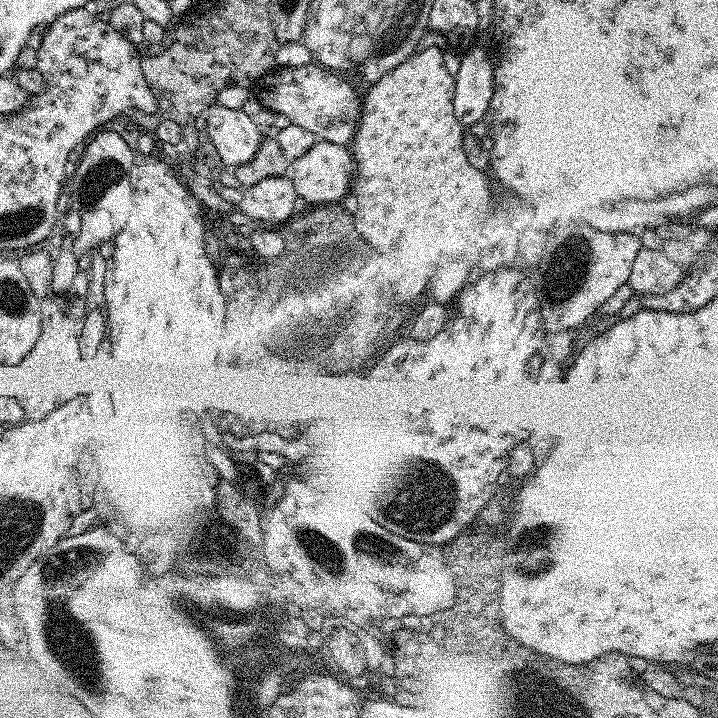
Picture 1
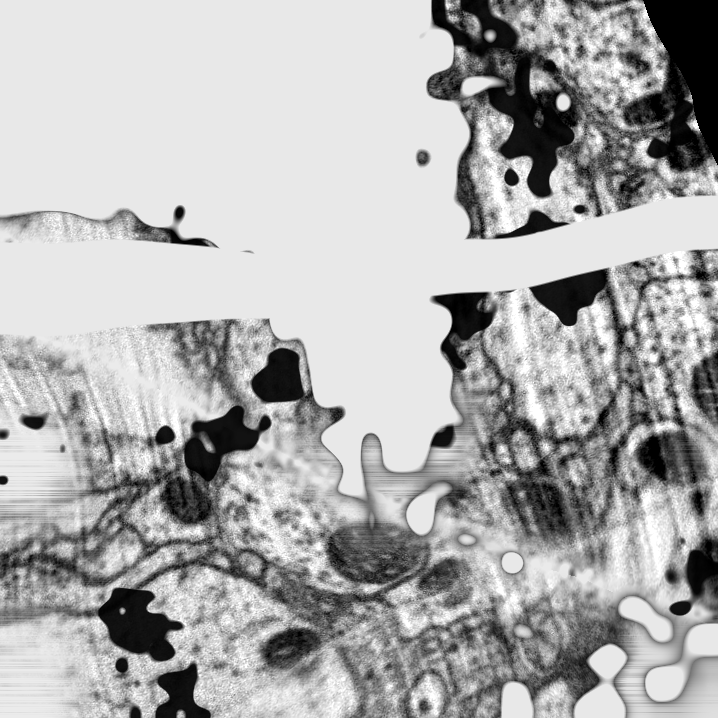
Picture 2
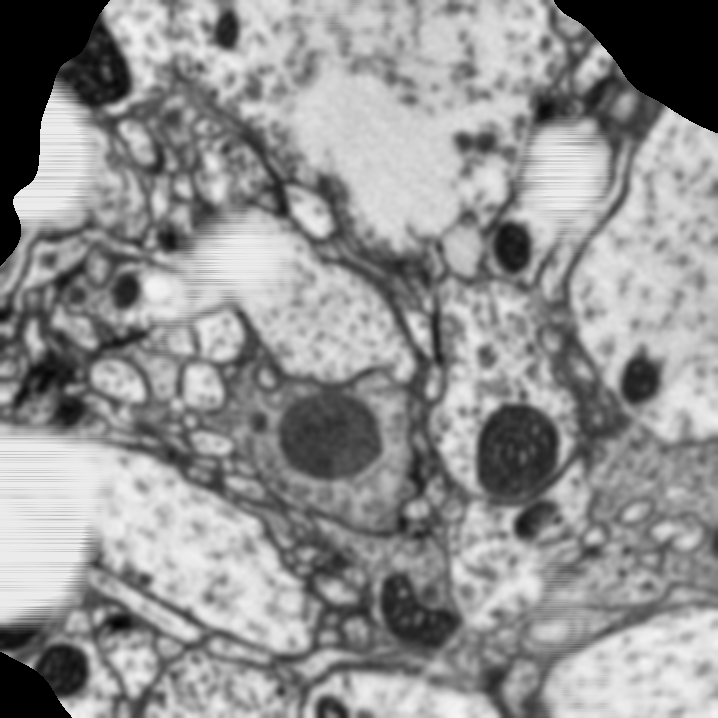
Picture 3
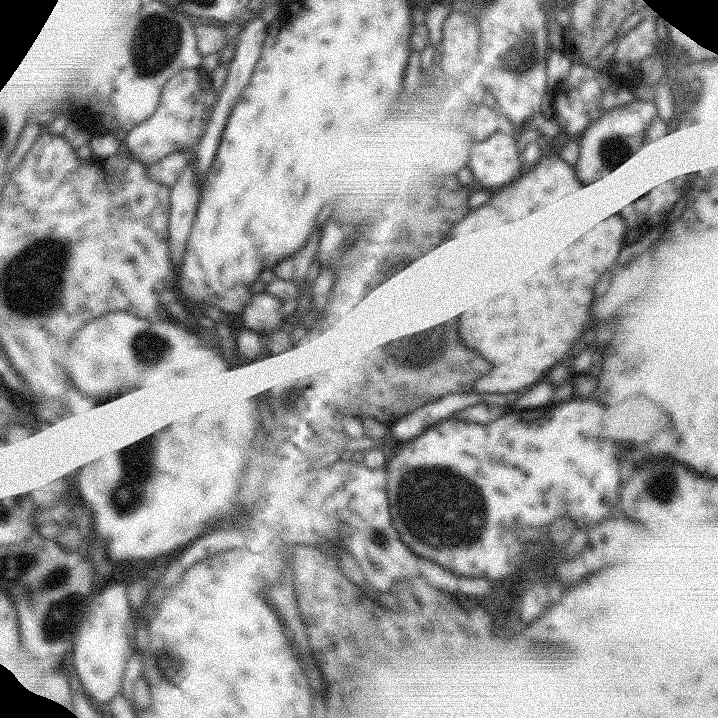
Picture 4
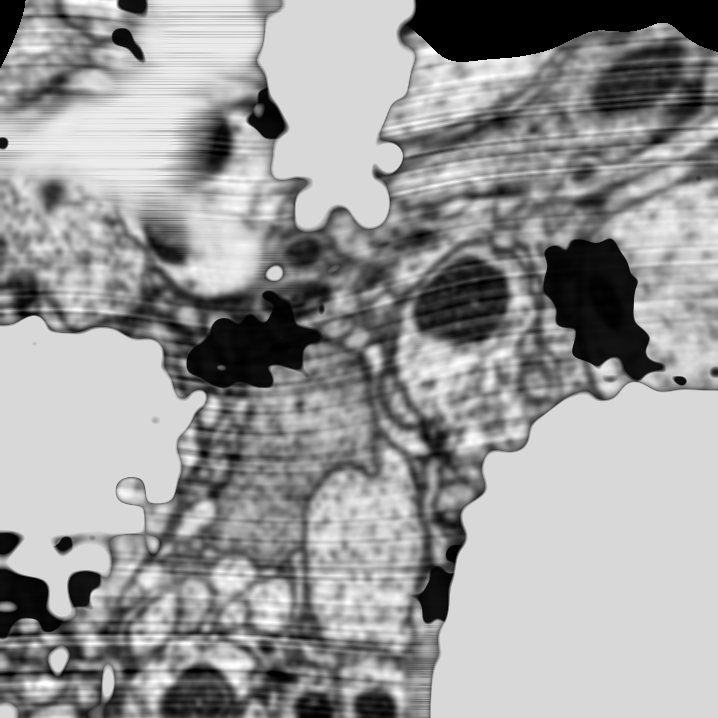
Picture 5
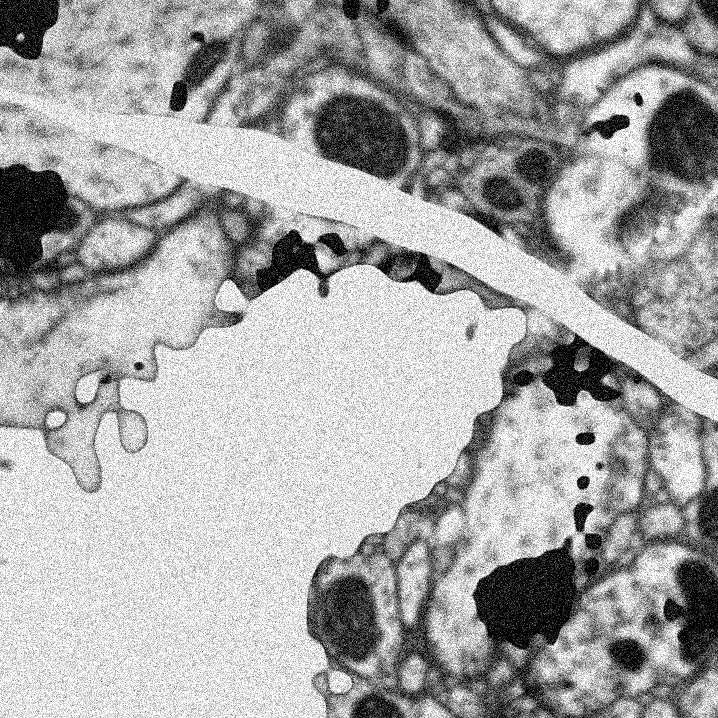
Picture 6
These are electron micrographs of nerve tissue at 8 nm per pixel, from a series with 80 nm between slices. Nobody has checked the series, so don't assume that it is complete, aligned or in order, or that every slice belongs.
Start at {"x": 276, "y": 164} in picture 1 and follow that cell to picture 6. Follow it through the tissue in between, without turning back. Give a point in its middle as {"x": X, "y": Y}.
{"x": 398, "y": 534}

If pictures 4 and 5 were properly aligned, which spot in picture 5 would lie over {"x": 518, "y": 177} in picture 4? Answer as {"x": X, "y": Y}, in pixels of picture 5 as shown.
{"x": 305, "y": 610}

